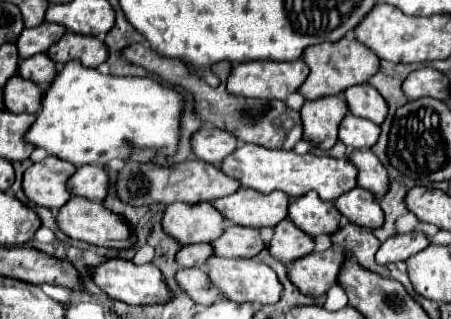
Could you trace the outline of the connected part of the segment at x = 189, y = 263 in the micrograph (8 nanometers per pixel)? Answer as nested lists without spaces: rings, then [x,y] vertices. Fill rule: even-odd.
[[[192,243],[192,245],[184,245],[178,255],[176,261],[178,265],[184,267],[202,267],[206,265],[206,261],[214,255],[214,249],[210,243]]]

